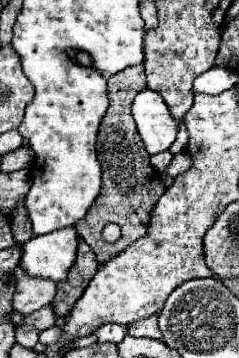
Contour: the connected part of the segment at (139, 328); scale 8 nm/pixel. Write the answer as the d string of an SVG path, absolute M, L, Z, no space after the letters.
M151 315L143 321L135 321L129 325L129 335L133 337L151 337L151 339L163 339L159 327L157 327L157 315Z

